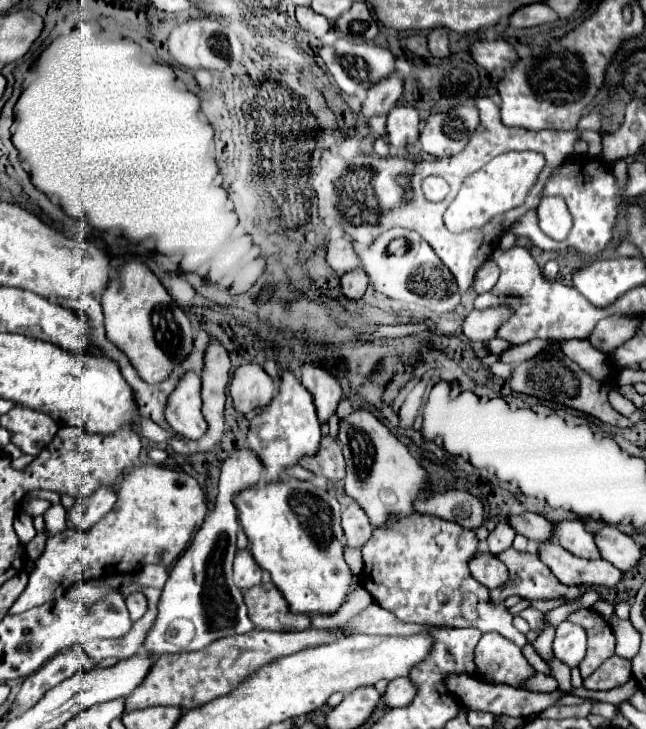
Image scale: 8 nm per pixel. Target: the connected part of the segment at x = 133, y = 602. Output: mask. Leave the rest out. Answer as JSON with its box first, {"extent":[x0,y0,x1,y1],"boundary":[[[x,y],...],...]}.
{"extent":[126,594,148,620],"boundary":[[[134,594],[132,598],[126,598],[126,606],[128,606],[130,614],[132,614],[132,620],[138,620],[138,618],[142,618],[146,614],[148,600],[146,600],[144,594]]]}

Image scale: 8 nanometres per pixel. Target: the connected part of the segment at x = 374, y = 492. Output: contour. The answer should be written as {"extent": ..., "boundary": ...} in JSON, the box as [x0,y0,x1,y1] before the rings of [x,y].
{"extent":[338,408,426,526],"boundary":[[[356,408],[350,416],[340,418],[338,440],[346,458],[346,494],[364,506],[372,526],[382,526],[388,514],[412,514],[412,502],[426,498],[426,472],[408,448],[368,410]]]}

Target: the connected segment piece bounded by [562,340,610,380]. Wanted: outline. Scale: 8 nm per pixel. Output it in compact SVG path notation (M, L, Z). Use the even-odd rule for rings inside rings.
M568 340L562 342L562 352L572 358L580 368L584 368L584 372L588 372L592 378L596 380L606 380L608 374L608 366L606 366L606 356L596 350L590 340Z

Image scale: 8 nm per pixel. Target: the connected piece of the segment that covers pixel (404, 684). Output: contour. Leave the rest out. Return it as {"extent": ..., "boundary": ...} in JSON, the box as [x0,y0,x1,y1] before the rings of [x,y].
{"extent":[382,678,416,708],"boundary":[[[396,678],[388,684],[388,690],[386,694],[382,696],[382,702],[388,706],[388,708],[394,708],[394,706],[408,706],[412,702],[416,694],[416,688],[412,684],[410,678]]]}

